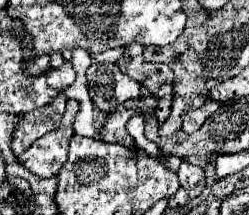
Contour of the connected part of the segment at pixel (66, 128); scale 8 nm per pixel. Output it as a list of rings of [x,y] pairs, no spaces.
[[[67,100],[65,106],[65,114],[61,120],[61,126],[53,132],[49,132],[47,136],[41,136],[39,140],[35,140],[25,154],[19,154],[17,160],[37,178],[51,178],[55,176],[61,166],[67,160],[67,146],[73,132],[73,120],[79,112],[79,102],[77,100]]]

